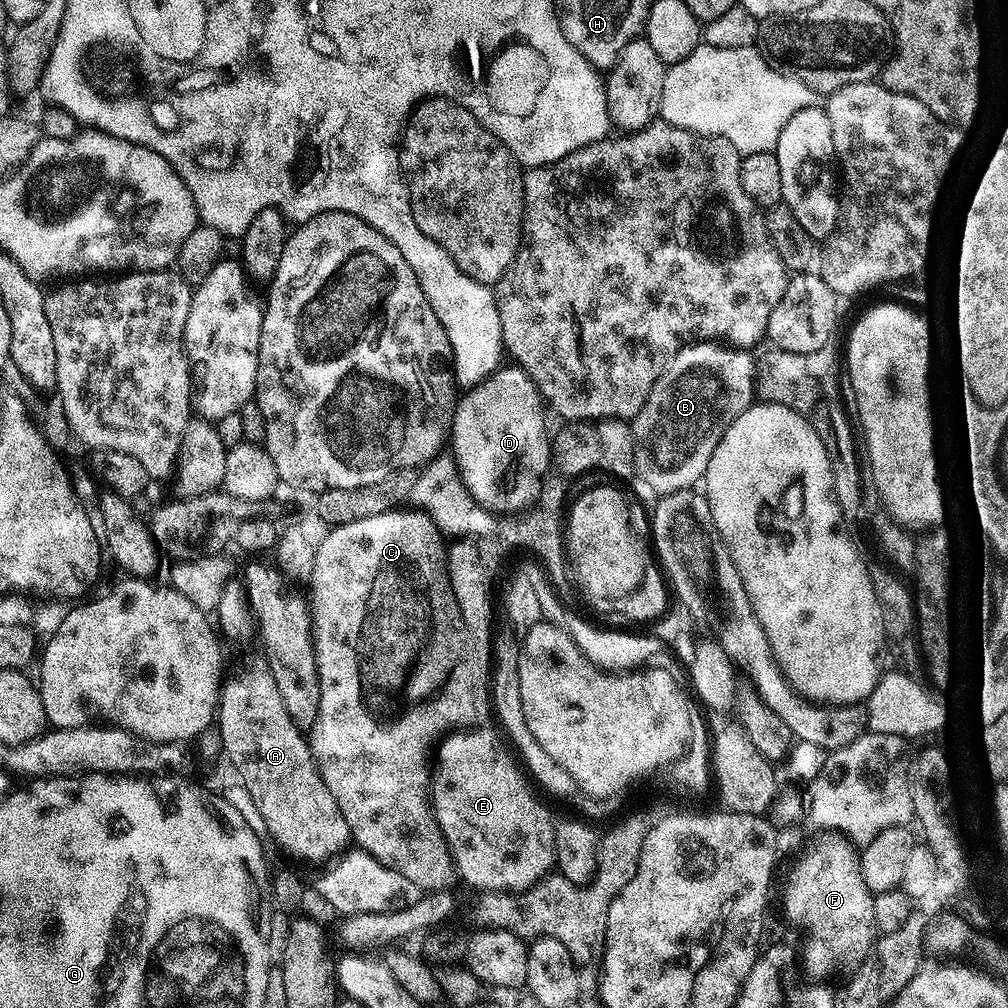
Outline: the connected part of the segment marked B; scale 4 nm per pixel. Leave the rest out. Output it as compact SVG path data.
M697 342L688 344L662 370L654 382L642 410L632 417L634 434L634 462L636 476L644 479L656 494L677 492L699 485L704 479L710 458L722 442L722 434L750 405L754 403L756 360L751 351L734 348L723 342Z

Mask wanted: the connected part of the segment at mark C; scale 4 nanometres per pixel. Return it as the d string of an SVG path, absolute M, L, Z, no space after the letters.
M412 506L404 509L405 512L393 510L386 514L374 514L374 518L362 518L359 522L346 522L329 527L326 538L322 538L322 546L318 546L318 554L314 554L314 570L309 579L312 581L308 584L309 592L306 592L306 596L310 601L312 614L312 643L316 646L320 701L318 718L310 730L308 745L312 748L312 756L322 774L322 782L326 782L334 802L338 802L338 810L342 810L342 818L346 818L351 843L378 858L382 866L390 866L390 870L398 870L398 874L410 878L410 882L414 882L414 886L418 886L425 893L432 893L450 889L452 883L457 883L458 877L456 865L452 863L452 856L444 845L430 807L430 760L429 757L427 760L424 751L428 744L434 744L453 730L467 729L475 721L472 719L476 716L476 691L483 684L485 687L486 672L484 676L484 668L476 657L475 646L472 645L475 644L474 638L468 632L466 622L462 622L460 607L448 581L446 540L440 527L426 511Z

